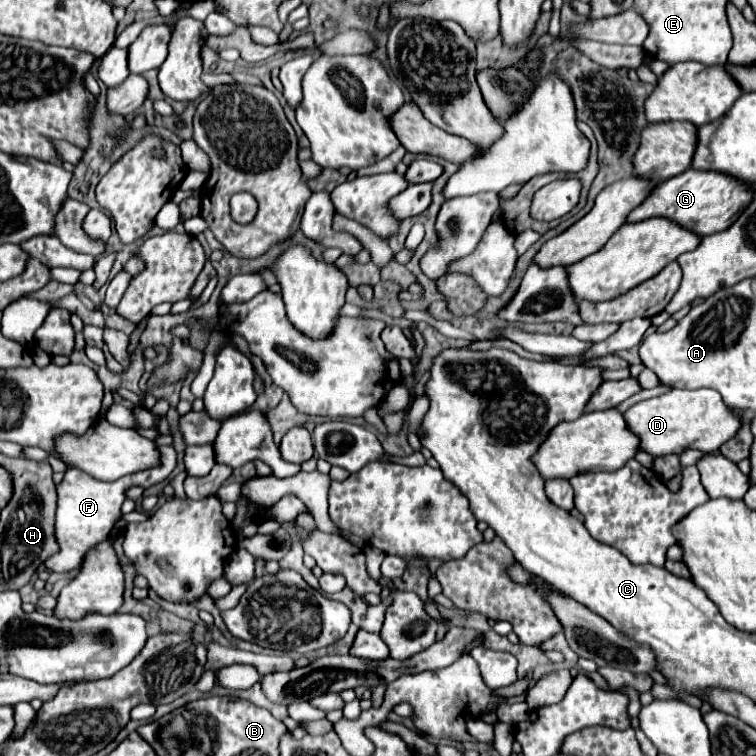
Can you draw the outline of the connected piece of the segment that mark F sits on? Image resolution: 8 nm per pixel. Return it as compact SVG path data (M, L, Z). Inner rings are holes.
M157 447L163 449L163 459L157 467L137 471L137 475L125 475L113 483L103 483L99 479L93 479L91 475L85 475L83 471L69 469L63 477L63 481L57 485L59 495L59 507L57 507L57 521L55 521L55 537L59 543L59 553L49 557L45 561L45 567L55 573L67 573L73 569L79 569L85 555L97 547L103 539L109 537L113 525L121 517L121 503L125 501L125 489L127 487L139 486L144 489L163 481L169 477L177 463L177 453L173 447Z

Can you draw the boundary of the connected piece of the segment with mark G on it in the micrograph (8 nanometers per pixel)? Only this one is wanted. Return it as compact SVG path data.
M687 169L655 185L647 199L627 215L627 223L639 223L651 217L667 217L679 223L681 227L697 233L699 237L705 237L717 231L725 231L725 227L729 227L729 223L737 219L737 213L741 213L747 207L747 203L751 203L751 199L753 191L733 177L715 171Z

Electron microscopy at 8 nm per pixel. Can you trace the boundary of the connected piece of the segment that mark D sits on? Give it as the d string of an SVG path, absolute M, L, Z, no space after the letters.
M673 389L665 395L639 401L623 415L629 431L639 437L639 449L651 457L663 457L671 453L679 455L687 449L710 453L719 450L723 443L733 438L741 426L741 419L727 411L727 405L719 399L721 395L717 395L713 389Z

